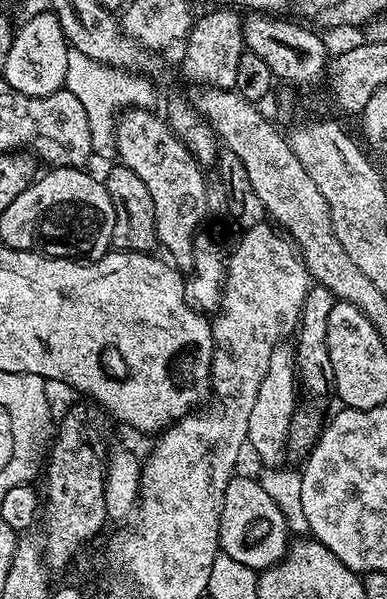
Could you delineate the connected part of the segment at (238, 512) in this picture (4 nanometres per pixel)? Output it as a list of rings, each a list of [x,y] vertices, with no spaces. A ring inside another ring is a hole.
[[[237,474],[226,486],[224,509],[220,515],[220,550],[223,555],[263,570],[274,566],[288,551],[290,543],[288,517],[274,498],[262,490],[259,479]]]

